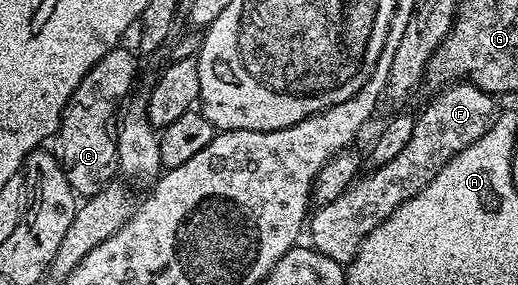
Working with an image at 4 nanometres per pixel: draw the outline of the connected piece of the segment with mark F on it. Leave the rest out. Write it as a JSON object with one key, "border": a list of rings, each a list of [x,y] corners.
{"border":[[[453,83],[433,97],[436,98],[418,113],[414,135],[410,135],[410,143],[406,143],[405,149],[398,151],[390,163],[375,166],[371,170],[373,173],[357,176],[336,199],[319,206],[311,214],[306,225],[307,236],[308,233],[312,236],[311,248],[340,264],[348,264],[356,257],[366,235],[402,203],[418,195],[418,191],[422,191],[422,187],[426,187],[426,183],[430,183],[430,179],[434,179],[434,175],[438,175],[458,151],[474,144],[492,126],[498,113],[492,102],[495,101],[493,94],[471,83]]]}

